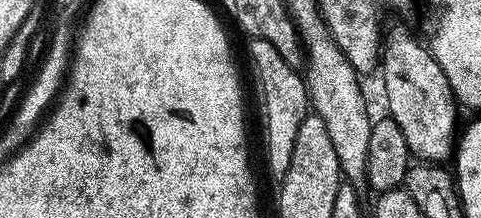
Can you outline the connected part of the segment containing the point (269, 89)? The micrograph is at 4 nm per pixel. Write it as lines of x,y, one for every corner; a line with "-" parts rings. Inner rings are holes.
251,39
250,60
254,63
254,72
258,75
258,84
262,87
262,104
266,107
266,160
275,174
288,170
288,162
292,162
292,146
296,146
296,130
300,130
300,122
308,115
308,93
303,73
299,69
288,66
284,58
266,40

